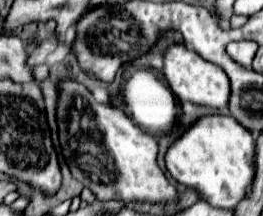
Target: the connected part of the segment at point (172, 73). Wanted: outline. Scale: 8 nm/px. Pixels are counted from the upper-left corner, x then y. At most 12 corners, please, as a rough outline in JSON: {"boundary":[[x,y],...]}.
{"boundary":[[181,43],[163,53],[169,89],[195,105],[223,109],[225,71]]}

